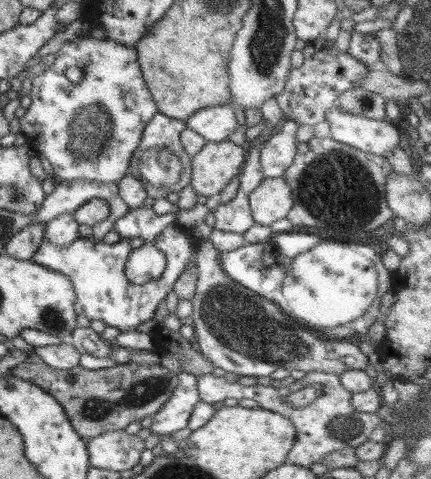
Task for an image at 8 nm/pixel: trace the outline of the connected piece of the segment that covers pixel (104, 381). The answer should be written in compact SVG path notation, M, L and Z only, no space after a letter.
M32 353L10 373L54 397L64 409L74 431L86 441L106 432L126 429L133 422L156 415L178 386L177 374L180 371L181 367L170 372L160 364L140 366L132 362L97 370L81 365L60 370L48 366L36 353Z

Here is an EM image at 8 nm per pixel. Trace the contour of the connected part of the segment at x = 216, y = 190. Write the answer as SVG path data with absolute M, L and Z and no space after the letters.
M226 140L222 142L207 141L200 152L191 157L191 188L204 197L218 196L225 186L241 173L245 163L247 150L234 142Z

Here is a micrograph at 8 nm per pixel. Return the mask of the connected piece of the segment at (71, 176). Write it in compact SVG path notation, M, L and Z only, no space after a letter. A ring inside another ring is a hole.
M88 33L78 36L72 42L64 42L55 54L54 64L39 76L34 77L30 97L32 103L19 118L22 134L28 146L37 154L43 154L52 165L56 181L86 179L100 183L117 183L128 172L134 150L138 148L144 127L158 113L149 88L138 65L135 48L122 46L112 40L97 40ZM78 67L83 72L80 82L71 82L64 72Z

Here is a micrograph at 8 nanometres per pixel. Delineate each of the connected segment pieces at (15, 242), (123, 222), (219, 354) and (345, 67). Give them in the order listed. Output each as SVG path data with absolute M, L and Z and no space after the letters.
M44 224L30 225L13 234L5 243L3 253L18 260L33 260L45 232Z
M130 208L119 218L113 230L122 238L143 238L145 241L154 241L167 226L176 224L176 212L158 215L152 208Z
M209 240L196 245L198 277L189 321L195 332L195 347L206 360L240 377L264 378L278 368L305 373L324 371L338 376L346 371L365 370L368 357L360 351L358 343L348 339L318 338L304 330L304 325L284 313L278 304L234 282L224 272L219 253Z
M321 37L307 42L301 52L304 64L300 68L291 68L283 92L275 99L280 105L285 119L300 125L315 126L325 120L326 112L337 104L337 98L347 90L357 86L357 82L369 72L369 68L354 60L347 52L338 52L335 41L323 42Z

